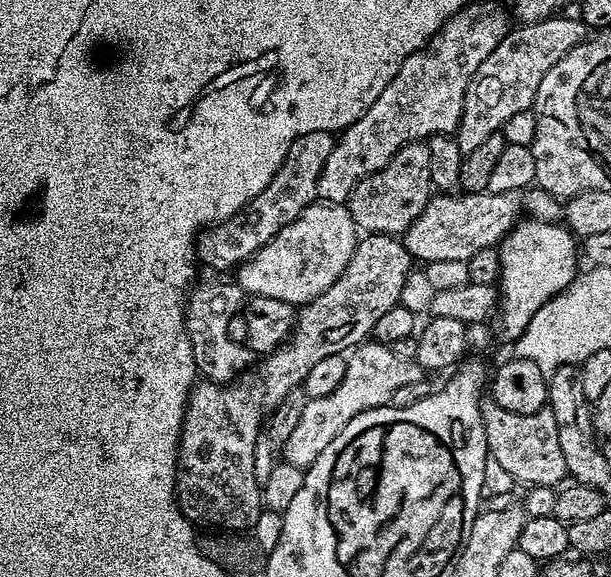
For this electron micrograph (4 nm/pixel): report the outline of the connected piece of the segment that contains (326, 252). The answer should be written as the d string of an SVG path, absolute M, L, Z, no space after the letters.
M310 204L289 226L239 265L237 283L248 297L277 298L302 306L317 298L317 294L325 294L337 282L345 266L349 266L356 243L357 229L343 204Z

